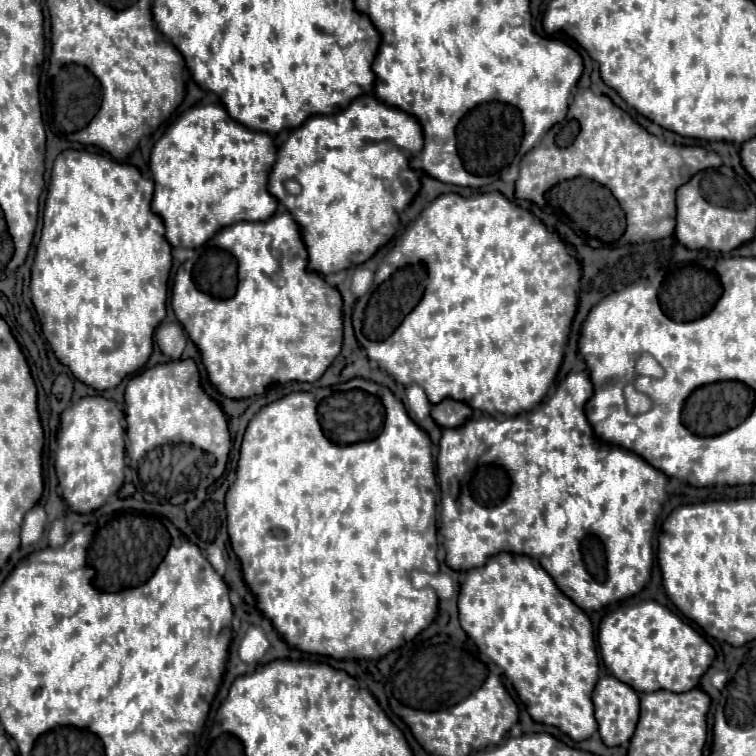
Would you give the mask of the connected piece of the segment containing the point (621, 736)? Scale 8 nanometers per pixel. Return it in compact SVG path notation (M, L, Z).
M602 677L594 687L592 703L604 745L626 745L638 723L638 693L616 677Z

